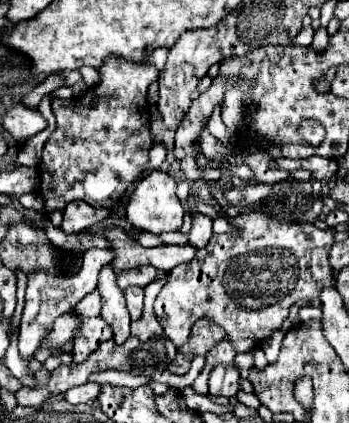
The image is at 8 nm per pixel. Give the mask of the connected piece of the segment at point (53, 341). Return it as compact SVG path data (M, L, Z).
M72 308L72 312L66 312L66 316L58 316L58 320L54 320L54 328L50 330L50 336L42 340L40 348L50 350L52 358L60 360L66 366L72 366L74 364L72 352L62 350L62 346L74 344L78 330L80 330L80 322L82 318L76 314L76 308Z

